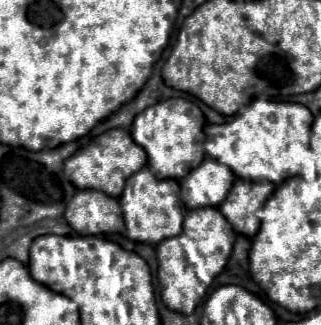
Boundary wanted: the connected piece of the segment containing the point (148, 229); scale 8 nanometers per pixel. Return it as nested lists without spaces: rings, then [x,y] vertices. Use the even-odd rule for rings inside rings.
[[[141,168],[137,174],[133,174],[125,190],[119,198],[119,204],[123,208],[123,220],[127,226],[127,238],[133,242],[143,244],[159,244],[165,238],[173,238],[181,234],[181,224],[185,210],[179,202],[179,184],[177,180],[157,180],[149,168]]]

